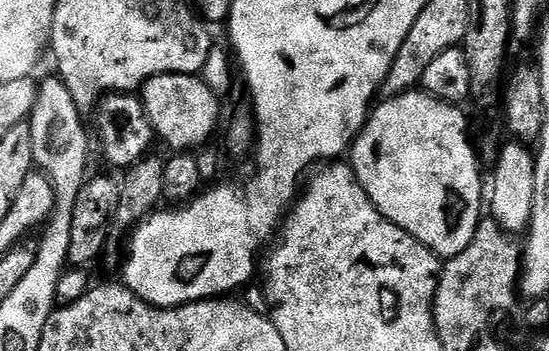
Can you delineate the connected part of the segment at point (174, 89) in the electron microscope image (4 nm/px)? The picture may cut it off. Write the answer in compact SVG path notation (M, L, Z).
M161 74L153 78L141 89L143 109L147 112L151 125L155 128L156 137L171 147L172 153L191 152L202 149L212 143L211 135L219 128L220 93L210 88L199 74Z

